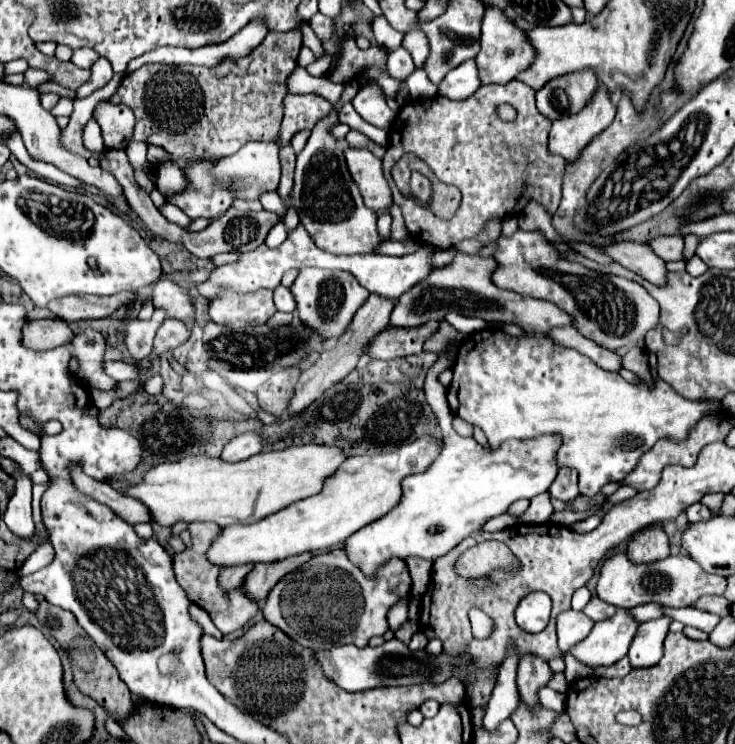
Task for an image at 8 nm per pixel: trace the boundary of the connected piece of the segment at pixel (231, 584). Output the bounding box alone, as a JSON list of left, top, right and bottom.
[218,564,252,592]

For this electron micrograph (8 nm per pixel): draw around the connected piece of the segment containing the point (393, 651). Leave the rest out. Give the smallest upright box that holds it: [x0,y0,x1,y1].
[314,638,468,692]

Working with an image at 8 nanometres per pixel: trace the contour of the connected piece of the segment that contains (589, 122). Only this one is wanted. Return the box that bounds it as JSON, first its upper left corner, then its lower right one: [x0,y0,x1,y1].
[548,86,616,160]

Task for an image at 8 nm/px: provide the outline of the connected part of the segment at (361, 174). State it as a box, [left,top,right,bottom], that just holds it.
[344,146,394,214]

